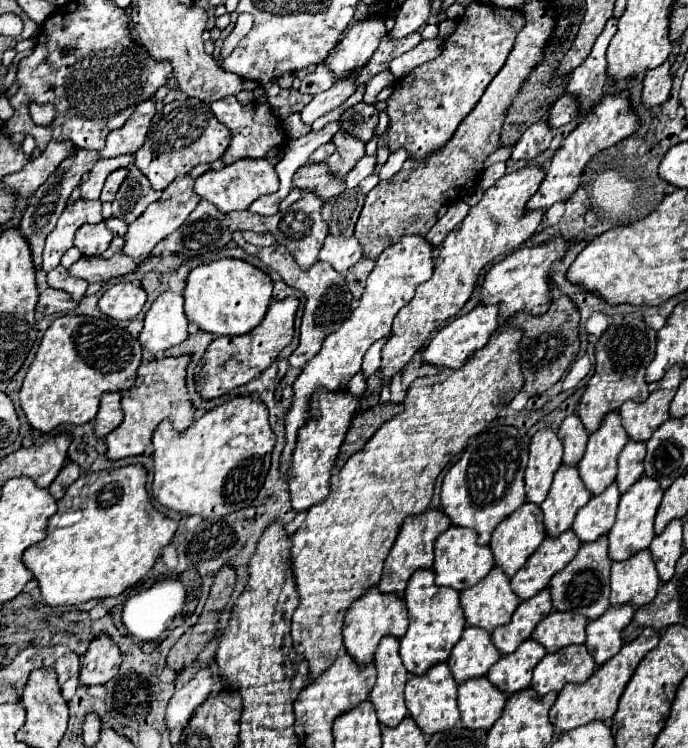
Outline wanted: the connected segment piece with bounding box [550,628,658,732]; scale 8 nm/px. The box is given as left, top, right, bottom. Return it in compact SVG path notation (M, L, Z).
M644 628L642 634L634 642L626 644L612 660L608 660L608 664L598 668L584 684L570 684L570 686L566 684L562 688L562 692L558 694L556 704L550 710L550 722L556 728L560 728L562 732L570 732L570 730L574 730L582 724L594 722L594 720L602 720L602 722L610 720L616 714L618 700L620 700L628 680L632 678L636 666L656 646L658 646L658 632L654 628Z

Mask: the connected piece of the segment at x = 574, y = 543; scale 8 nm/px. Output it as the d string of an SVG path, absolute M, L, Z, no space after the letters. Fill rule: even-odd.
M572 530L564 532L564 536L550 538L546 536L540 548L528 558L524 568L520 568L512 578L512 590L520 600L528 600L536 596L538 590L544 590L550 578L560 572L566 564L570 564L580 548L580 540Z

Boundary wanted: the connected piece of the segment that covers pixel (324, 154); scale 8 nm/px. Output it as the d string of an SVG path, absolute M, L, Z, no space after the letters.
M332 142L322 144L320 148L316 148L316 150L310 154L310 160L308 160L308 162L324 162L332 152L334 152L334 144L332 144Z

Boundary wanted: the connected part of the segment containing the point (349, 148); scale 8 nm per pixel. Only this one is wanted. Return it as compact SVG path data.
M338 132L332 142L336 144L336 152L326 160L326 164L336 172L336 176L346 176L366 154L366 144L346 132Z

